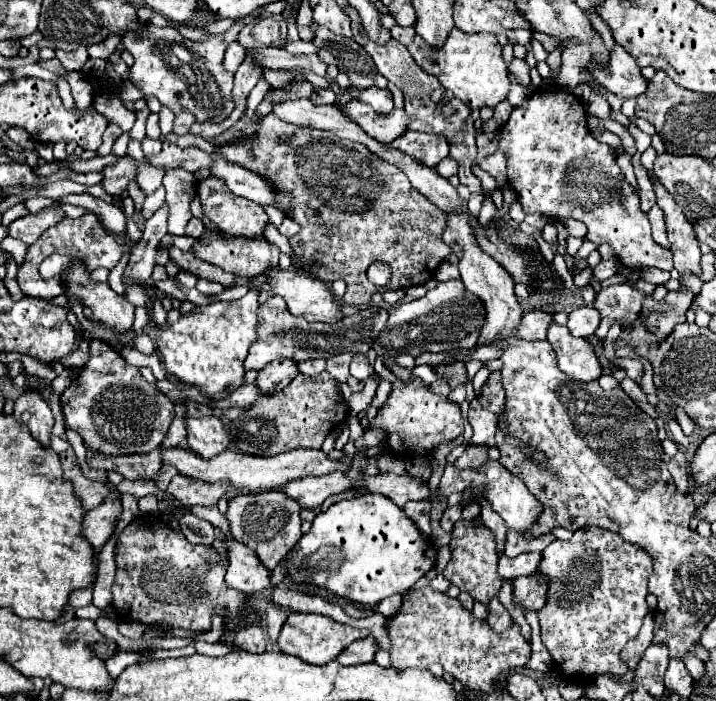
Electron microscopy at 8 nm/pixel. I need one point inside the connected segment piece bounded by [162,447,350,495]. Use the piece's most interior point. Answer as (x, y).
(248, 474)

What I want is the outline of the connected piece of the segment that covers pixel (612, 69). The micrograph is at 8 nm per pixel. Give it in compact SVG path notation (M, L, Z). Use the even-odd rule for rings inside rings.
M618 43L610 49L606 65L596 61L590 61L588 65L592 65L592 77L618 97L638 97L646 91L648 81L642 77L636 59Z

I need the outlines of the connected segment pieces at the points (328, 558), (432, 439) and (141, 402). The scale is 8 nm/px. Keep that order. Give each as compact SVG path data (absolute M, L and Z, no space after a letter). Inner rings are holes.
M368 493L350 501L334 503L328 511L318 513L312 521L312 529L302 535L302 539L288 551L284 559L286 577L294 585L312 585L328 589L336 597L342 597L350 603L374 607L390 595L402 595L420 577L424 577L436 565L436 549L430 549L430 543L422 539L416 525L388 497L376 497Z
M412 377L406 387L392 389L386 405L380 407L378 415L370 421L370 429L382 429L386 433L386 449L392 455L398 455L400 451L426 455L428 451L436 451L442 443L450 443L462 435L464 421L460 415L460 405L448 401L448 397L430 393L428 385Z
M100 339L90 341L90 357L72 385L60 395L60 405L66 427L78 431L88 447L108 455L156 449L164 441L174 419L172 401L144 381L138 367L126 363L116 349Z

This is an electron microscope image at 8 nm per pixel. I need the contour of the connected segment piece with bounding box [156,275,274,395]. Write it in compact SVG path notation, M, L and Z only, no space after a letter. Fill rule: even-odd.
M262 275L251 284L256 285L238 301L218 301L204 307L194 307L194 311L180 317L178 323L166 329L156 327L156 345L162 355L162 365L170 375L206 395L230 395L234 389L244 385L244 359L250 345L258 339L256 311L259 294L262 290L274 296Z

